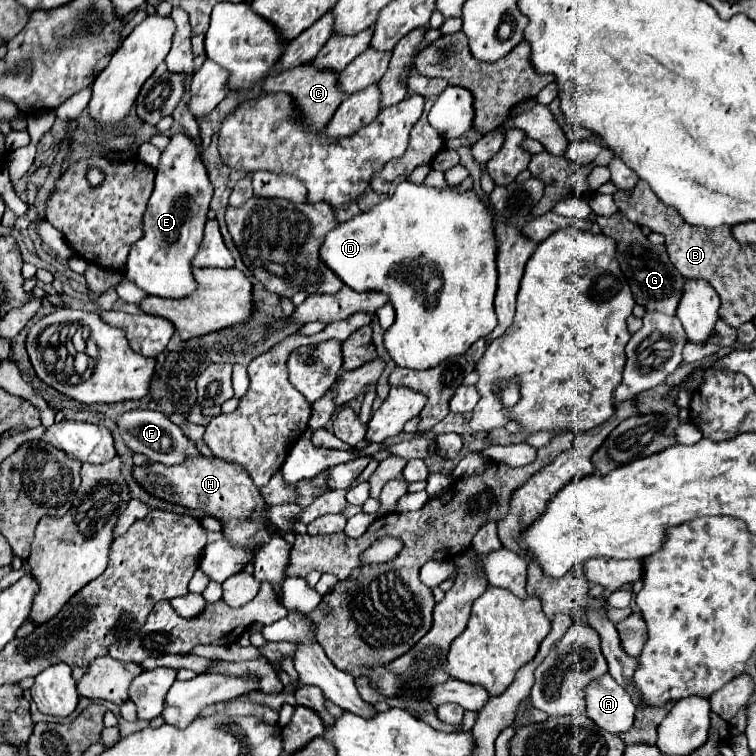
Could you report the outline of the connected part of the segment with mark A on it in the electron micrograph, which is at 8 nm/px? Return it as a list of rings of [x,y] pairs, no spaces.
[[[610,676],[598,678],[588,686],[588,716],[606,732],[622,734],[634,726],[636,706],[630,694]]]

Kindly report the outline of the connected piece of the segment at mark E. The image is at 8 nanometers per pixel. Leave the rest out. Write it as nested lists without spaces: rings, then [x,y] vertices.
[[[186,134],[172,136],[156,168],[156,186],[144,214],[144,236],[132,244],[128,254],[124,278],[152,296],[186,298],[198,288],[192,276],[192,258],[204,236],[214,188],[196,148]]]

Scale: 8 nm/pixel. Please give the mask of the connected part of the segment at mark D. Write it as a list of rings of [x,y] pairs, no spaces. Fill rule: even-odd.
[[[404,180],[396,186],[394,196],[328,232],[320,248],[320,258],[324,258],[326,266],[350,288],[376,290],[390,298],[390,304],[396,310],[396,320],[384,334],[384,346],[398,366],[426,370],[450,356],[464,354],[478,338],[486,338],[496,328],[496,252],[498,240],[494,234],[494,214],[490,212],[488,202],[484,202],[472,188],[460,192],[452,186],[432,188]],[[422,264],[430,264],[430,268],[416,270],[416,266]]]

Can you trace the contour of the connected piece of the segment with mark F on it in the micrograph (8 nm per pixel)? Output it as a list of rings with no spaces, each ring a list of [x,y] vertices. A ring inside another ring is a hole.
[[[130,410],[126,414],[122,414],[118,420],[118,426],[122,430],[124,442],[140,454],[146,454],[152,462],[162,462],[162,464],[184,464],[186,460],[192,460],[196,456],[200,456],[200,450],[196,446],[196,442],[192,442],[180,426],[176,426],[166,414],[156,412],[156,410]]]

